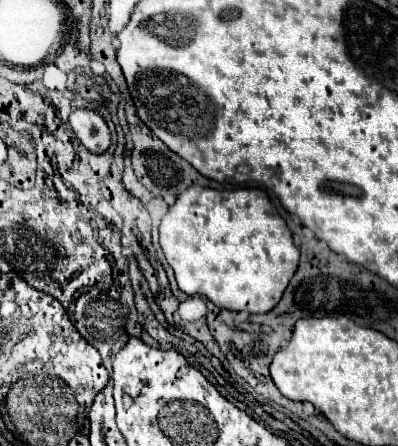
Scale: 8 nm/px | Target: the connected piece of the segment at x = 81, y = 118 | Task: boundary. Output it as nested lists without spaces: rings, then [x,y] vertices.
[[[77,109],[69,115],[69,125],[77,139],[93,155],[101,155],[111,145],[111,133],[105,119],[91,109]]]

